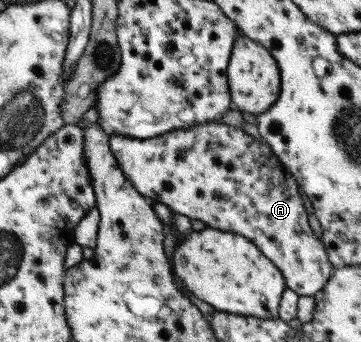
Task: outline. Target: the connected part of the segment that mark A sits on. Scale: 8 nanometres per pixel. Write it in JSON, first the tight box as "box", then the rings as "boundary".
{"box":[108,120,334,297],"boundary":[[[218,120],[209,121],[209,123],[203,123],[203,125],[193,125],[189,129],[170,130],[167,133],[145,139],[113,134],[108,137],[108,143],[110,152],[116,159],[120,170],[126,179],[130,181],[130,184],[137,190],[137,193],[140,193],[147,200],[161,202],[177,214],[188,217],[190,220],[199,219],[207,228],[236,233],[247,238],[259,249],[263,256],[267,257],[270,263],[273,263],[277,267],[277,270],[283,277],[286,288],[291,289],[298,297],[313,297],[315,293],[321,291],[325,283],[328,283],[334,267],[331,266],[331,263],[327,259],[327,252],[325,252],[325,246],[323,246],[322,241],[311,232],[309,224],[307,224],[307,213],[303,208],[302,199],[297,191],[298,185],[295,178],[288,173],[287,169],[275,157],[265,142],[256,141],[253,137],[243,132],[241,128],[227,125],[221,122],[221,120]]]}

